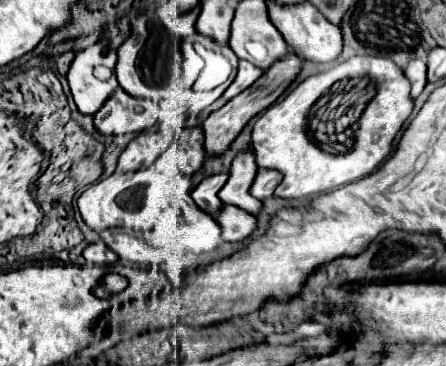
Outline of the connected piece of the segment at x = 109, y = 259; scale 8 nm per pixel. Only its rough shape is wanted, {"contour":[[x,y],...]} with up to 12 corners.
{"contour":[[103,242],[89,244],[83,258],[93,264],[117,262]]}

